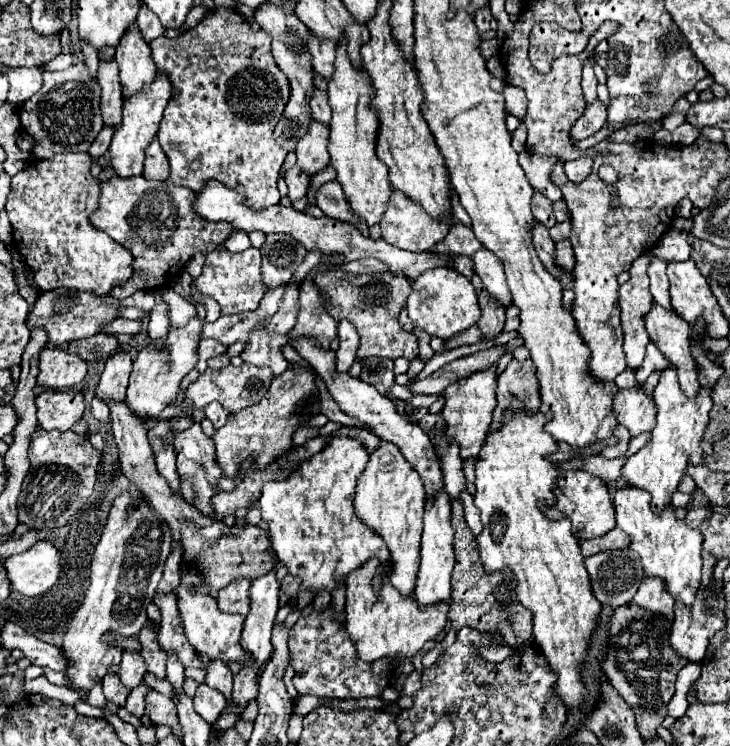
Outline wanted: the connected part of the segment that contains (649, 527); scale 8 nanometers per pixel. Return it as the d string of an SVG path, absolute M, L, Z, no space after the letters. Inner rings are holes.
M620 488L614 496L614 508L616 508L616 524L630 536L630 550L640 554L640 562L644 568L644 576L648 578L660 578L666 584L666 590L674 600L680 600L684 606L692 606L696 600L696 590L700 588L700 570L702 570L702 536L700 532L688 528L684 522L678 522L674 518L674 508L668 508L668 512L656 516L650 510L650 496L644 490L638 488Z

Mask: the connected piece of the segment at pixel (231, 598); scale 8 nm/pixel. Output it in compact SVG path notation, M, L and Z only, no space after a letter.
M248 578L232 580L226 588L218 590L216 602L222 612L246 616L248 614Z

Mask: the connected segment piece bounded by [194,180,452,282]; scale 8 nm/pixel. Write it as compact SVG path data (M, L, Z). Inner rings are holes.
M208 180L208 184L204 184L204 188L196 194L196 202L194 202L194 210L198 216L202 216L204 220L226 220L234 226L234 230L244 230L244 232L252 232L252 230L262 230L264 234L270 232L284 232L290 234L292 238L296 238L300 244L304 244L306 250L312 252L320 252L322 256L344 256L344 262L352 262L352 260L360 260L360 258L378 258L384 264L388 264L388 268L394 274L404 274L406 278L410 278L412 282L416 280L416 276L424 270L430 270L434 266L448 266L450 262L450 254L432 254L432 252L408 252L408 250L398 250L396 246L390 246L384 240L372 240L372 238L364 238L352 224L346 224L342 220L336 218L314 218L306 212L296 212L292 206L272 206L272 208L264 208L264 210L252 210L248 206L244 206L244 198L226 188L224 184L220 184L218 180Z

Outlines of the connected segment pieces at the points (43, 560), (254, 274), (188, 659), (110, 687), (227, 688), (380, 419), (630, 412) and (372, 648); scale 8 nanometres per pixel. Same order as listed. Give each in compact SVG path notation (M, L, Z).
M48 540L4 560L8 580L24 596L38 596L54 586L60 574L60 552Z
M248 248L246 252L232 254L228 250L214 250L206 254L206 264L202 274L194 280L194 288L208 298L214 298L220 304L222 316L230 314L242 314L258 308L258 302L262 300L266 292L266 284L262 280L262 256L260 250Z
M174 592L168 594L154 594L154 604L160 606L162 612L162 622L160 622L160 634L158 642L162 650L168 655L174 655L178 658L184 668L202 668L204 664L194 658L194 648L188 644L184 636L184 628L180 624L180 614L178 614L178 598Z
M106 674L106 676L104 676L102 690L104 690L106 700L114 702L116 706L124 706L124 704L126 704L126 696L130 694L130 692L120 684L120 680L118 680L116 674Z
M210 662L208 674L206 674L206 680L204 682L210 688L220 690L226 696L228 704L230 704L230 700L232 700L232 672L230 672L228 666L224 666L220 662Z
M300 340L300 344L296 344L296 352L308 360L314 370L322 376L322 380L326 382L328 386L328 392L332 394L332 398L338 402L340 410L360 422L364 422L366 426L372 428L372 432L386 440L386 442L392 442L400 448L400 452L404 454L404 458L408 460L408 464L420 474L420 478L424 480L424 490L426 490L426 500L432 500L444 486L444 480L442 480L442 470L440 470L440 464L438 464L438 458L436 458L436 452L434 452L434 446L430 442L430 438L424 434L424 430L418 426L418 424L412 424L408 420L404 420L396 406L392 404L392 400L388 400L386 396L382 396L372 384L364 384L362 380L358 378L352 378L348 374L338 374L334 370L334 352L328 350L320 350L316 348L316 344L312 344L312 340Z
M620 390L616 394L614 414L622 426L628 428L630 436L652 432L654 428L654 404L644 396L642 390Z
M368 564L368 568L360 568L348 578L346 584L346 632L356 646L358 658L364 662L376 662L388 658L390 662L402 664L404 660L412 660L426 640L436 638L446 626L448 604L440 604L440 608L428 608L428 612L416 610L416 602L412 598L400 596L392 584L388 584L388 570L384 572L384 588L380 594L372 592L368 584L368 576L372 576L372 568L376 564Z

